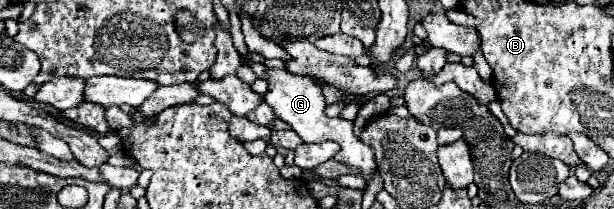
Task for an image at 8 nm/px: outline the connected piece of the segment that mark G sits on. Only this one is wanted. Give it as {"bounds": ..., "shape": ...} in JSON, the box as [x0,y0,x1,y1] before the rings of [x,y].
{"bounds":[265,68,377,180],"shape":[[[269,68],[265,80],[267,80],[265,102],[273,108],[273,112],[279,120],[287,122],[291,126],[291,130],[295,130],[299,134],[299,138],[303,142],[307,142],[307,138],[311,138],[311,142],[333,140],[341,146],[341,152],[335,156],[335,160],[359,168],[365,180],[369,180],[373,176],[373,172],[377,168],[375,158],[373,158],[373,150],[367,144],[363,144],[359,138],[355,138],[353,122],[343,120],[343,118],[327,118],[325,116],[325,106],[327,104],[325,104],[323,92],[311,78],[295,76],[291,72],[283,70],[283,68]]]}

